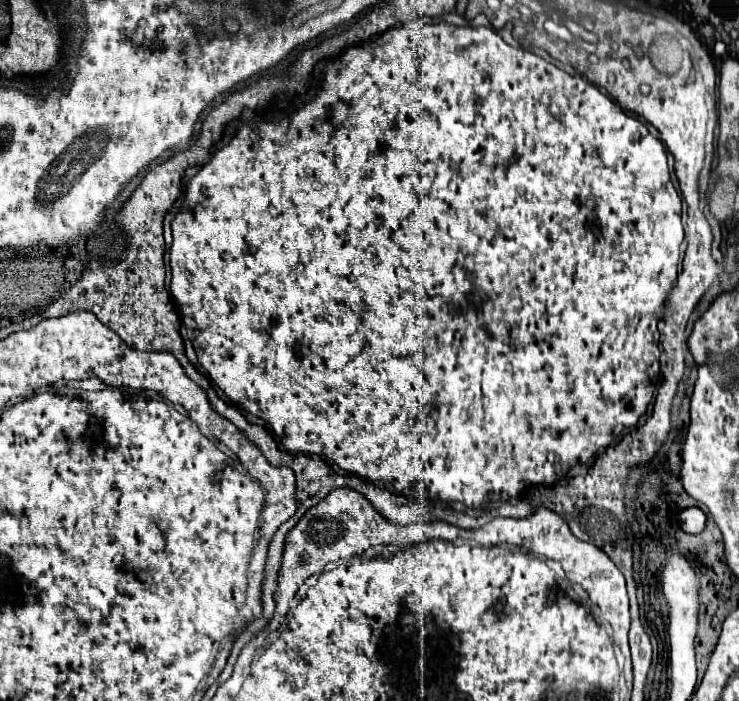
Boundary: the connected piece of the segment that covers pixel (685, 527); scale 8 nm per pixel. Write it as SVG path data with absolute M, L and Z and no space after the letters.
M688 507L676 513L676 521L684 533L700 533L706 525L706 515L700 507Z

